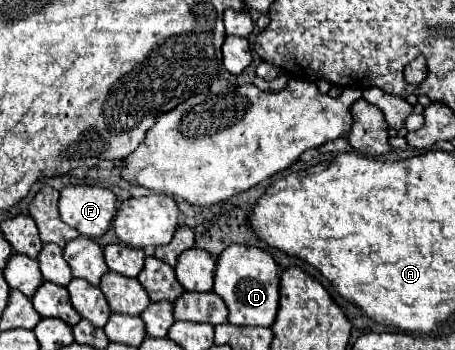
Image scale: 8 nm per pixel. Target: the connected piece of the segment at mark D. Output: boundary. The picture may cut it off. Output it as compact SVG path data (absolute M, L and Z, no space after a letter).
M233 244L217 258L213 290L229 308L229 324L235 326L271 326L279 306L279 274L275 260L261 248Z

